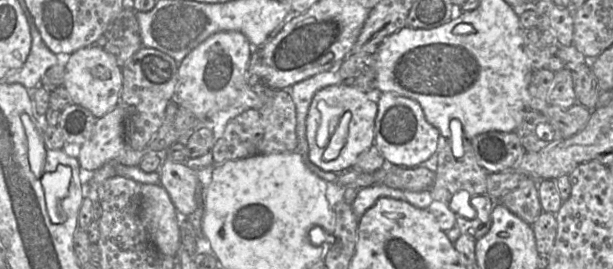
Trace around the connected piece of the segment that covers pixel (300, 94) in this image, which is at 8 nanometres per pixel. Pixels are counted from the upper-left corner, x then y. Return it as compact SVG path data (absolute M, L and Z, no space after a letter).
M340 69L329 70L317 75L314 75L308 79L296 83L289 89L289 93L296 107L296 117L297 117L297 150L304 163L309 167L311 161L309 159L309 149L306 135L306 122L308 111L315 94L331 85L341 84Z

